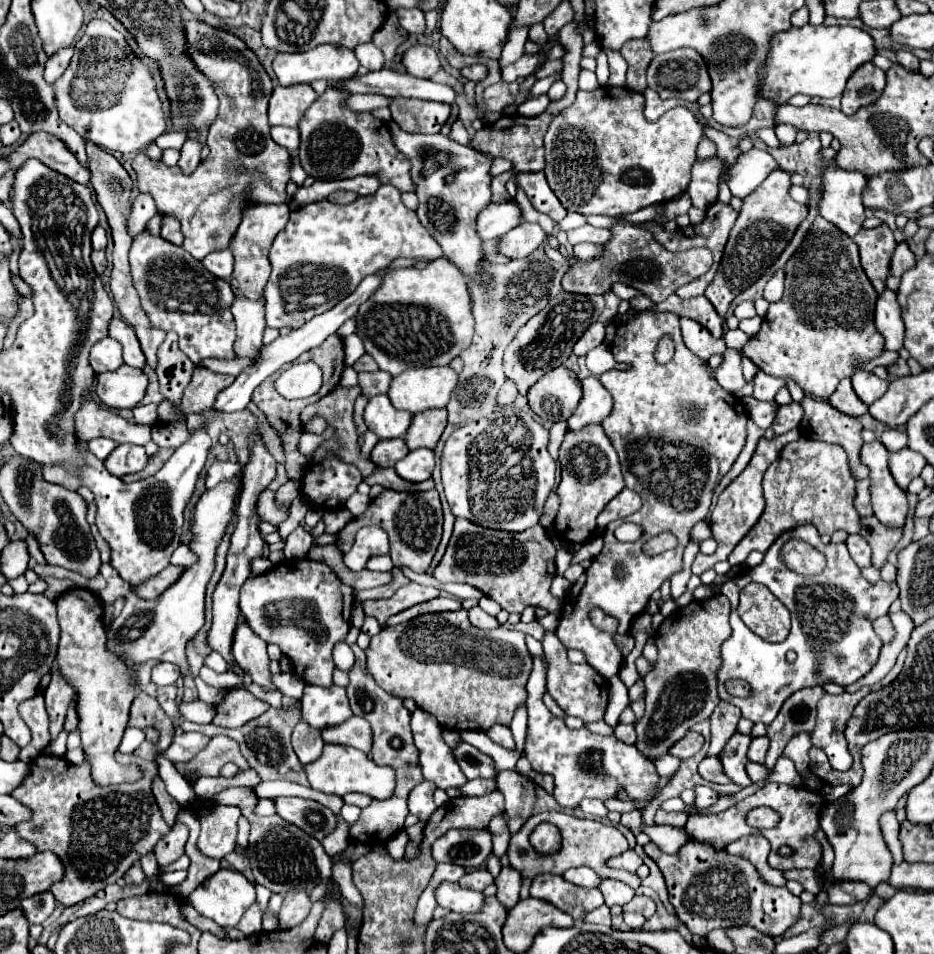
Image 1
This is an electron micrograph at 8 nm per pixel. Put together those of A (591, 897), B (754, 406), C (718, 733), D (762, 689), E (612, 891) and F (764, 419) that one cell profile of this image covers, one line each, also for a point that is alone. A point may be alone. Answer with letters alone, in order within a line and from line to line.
A
B F
C
D
E

